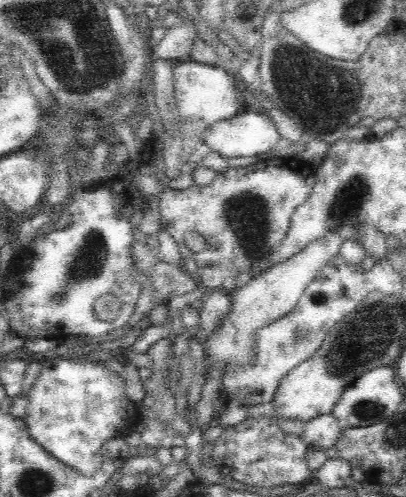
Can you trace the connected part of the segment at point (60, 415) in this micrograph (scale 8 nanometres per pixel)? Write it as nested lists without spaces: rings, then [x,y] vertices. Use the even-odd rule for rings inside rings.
[[[45,359],[41,362],[40,373],[33,387],[28,391],[26,422],[32,440],[62,464],[72,467],[83,476],[89,476],[101,467],[104,461],[105,441],[118,437],[124,438],[141,423],[142,417],[138,404],[134,404],[126,394],[125,382],[121,374],[114,372],[102,361],[76,361],[76,359]]]

